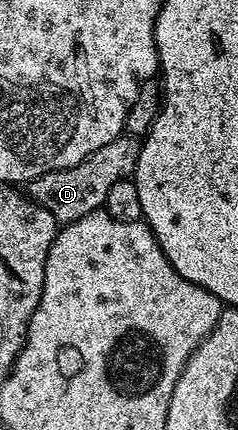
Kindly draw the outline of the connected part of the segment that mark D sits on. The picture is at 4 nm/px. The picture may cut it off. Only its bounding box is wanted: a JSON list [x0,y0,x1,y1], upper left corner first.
[26,134,140,224]

